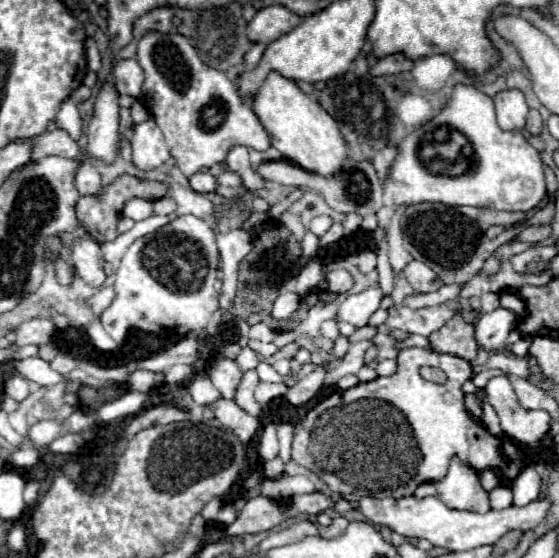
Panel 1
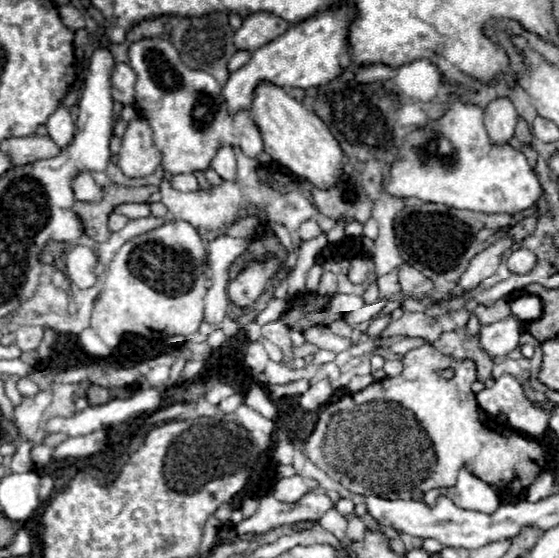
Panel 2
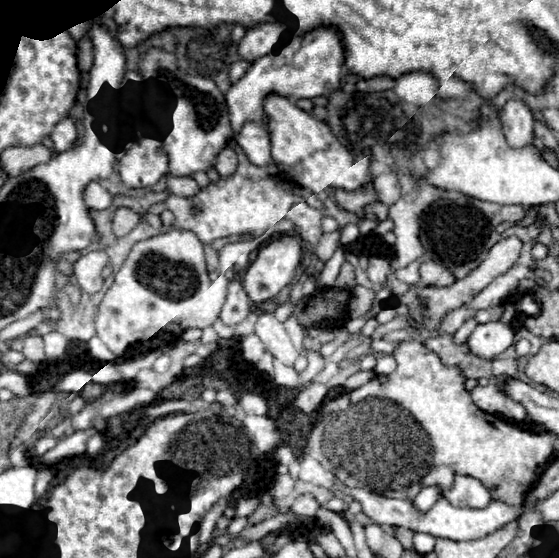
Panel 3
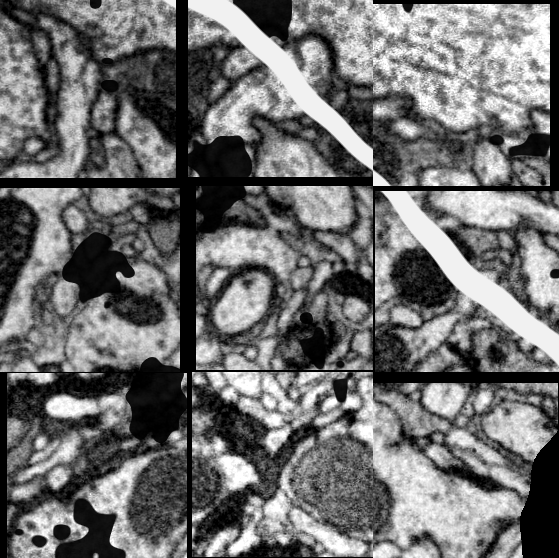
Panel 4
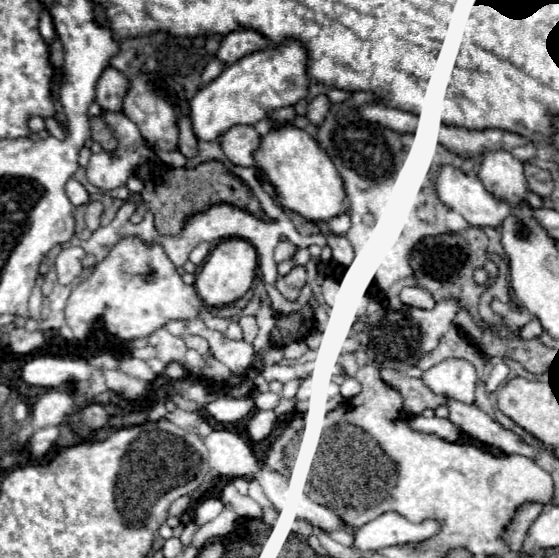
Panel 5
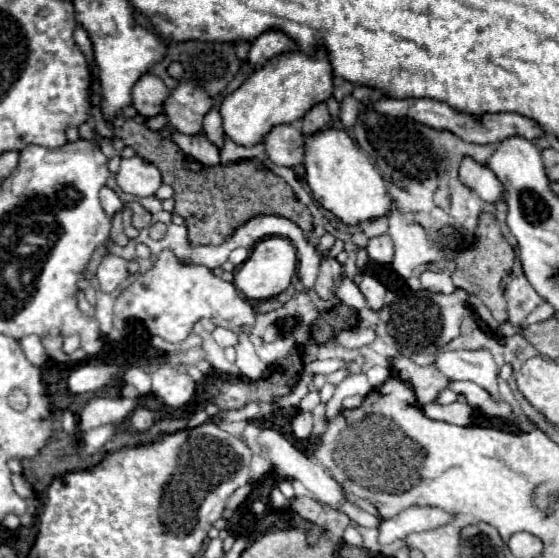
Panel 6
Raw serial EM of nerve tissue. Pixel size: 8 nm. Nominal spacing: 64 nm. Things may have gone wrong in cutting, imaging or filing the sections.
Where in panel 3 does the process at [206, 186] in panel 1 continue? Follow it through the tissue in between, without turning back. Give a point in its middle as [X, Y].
[182, 188]

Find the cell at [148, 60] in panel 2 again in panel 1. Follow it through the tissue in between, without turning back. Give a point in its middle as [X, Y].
[199, 109]

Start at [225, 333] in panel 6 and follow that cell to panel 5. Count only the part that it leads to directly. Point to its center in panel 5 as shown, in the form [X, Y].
[198, 343]

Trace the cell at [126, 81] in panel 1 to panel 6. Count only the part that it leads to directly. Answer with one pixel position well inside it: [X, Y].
[150, 92]

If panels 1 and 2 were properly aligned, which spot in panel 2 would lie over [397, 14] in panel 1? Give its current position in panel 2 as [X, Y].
[386, 16]

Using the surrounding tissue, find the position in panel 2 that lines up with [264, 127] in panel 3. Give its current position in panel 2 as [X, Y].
[260, 122]

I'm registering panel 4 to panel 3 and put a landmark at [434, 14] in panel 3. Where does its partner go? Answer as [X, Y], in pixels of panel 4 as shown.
[419, 32]

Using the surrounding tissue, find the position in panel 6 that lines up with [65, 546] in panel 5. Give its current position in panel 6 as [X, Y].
[113, 550]

